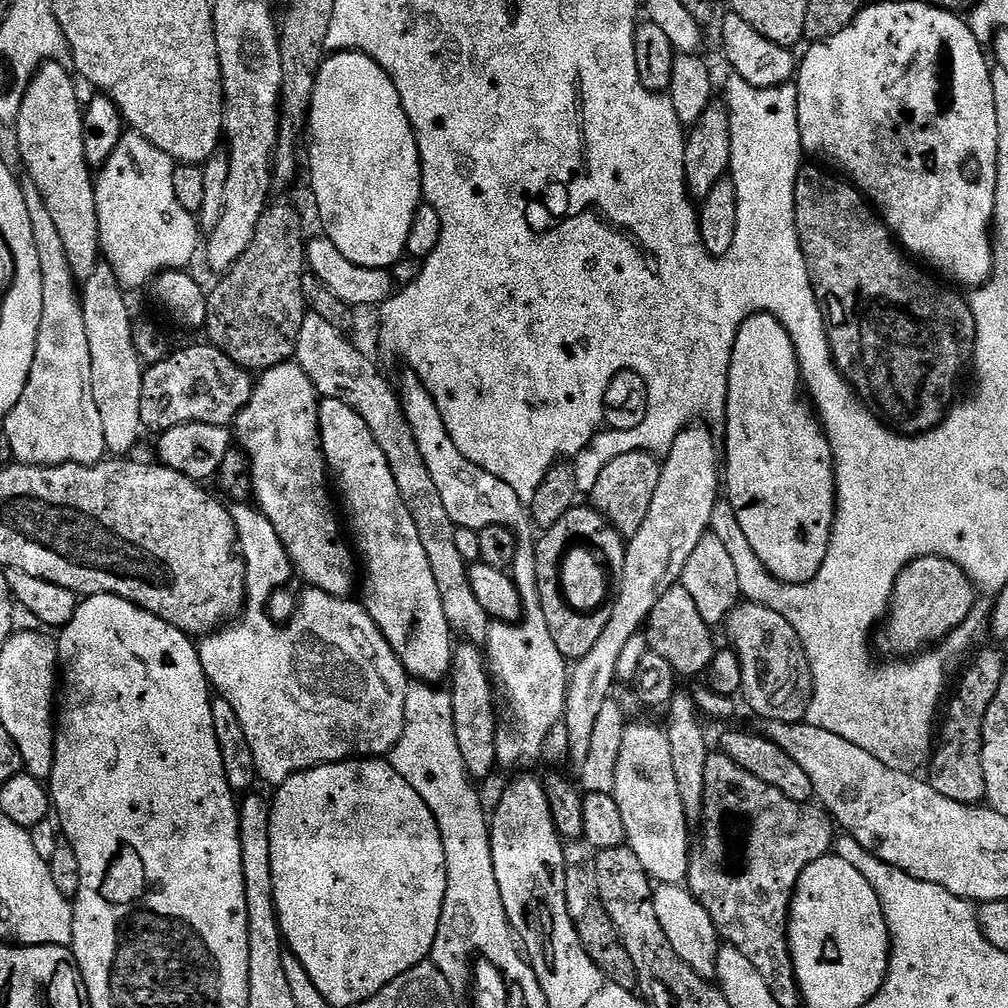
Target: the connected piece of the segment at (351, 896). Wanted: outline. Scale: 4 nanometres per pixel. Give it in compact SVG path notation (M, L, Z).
M336 760L333 764L320 764L317 768L305 767L292 773L275 789L276 801L271 801L270 804L268 833L272 900L276 903L280 934L284 937L291 955L304 964L312 985L327 998L334 997L335 992L368 994L380 989L388 980L399 976L405 966L411 965L423 953L420 951L424 947L425 951L435 941L440 927L443 902L447 898L448 872L443 834L440 833L436 815L427 804L421 789L410 783L407 775L396 769L395 763L385 760Z

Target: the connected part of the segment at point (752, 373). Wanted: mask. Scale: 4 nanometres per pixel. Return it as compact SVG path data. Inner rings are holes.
M757 312L750 316L738 329L736 341L732 347L732 365L728 367L728 406L726 409L726 421L728 420L728 472L726 468L726 492L728 488L728 500L736 511L736 524L740 527L742 535L748 539L751 555L756 556L764 563L765 568L778 580L785 582L803 582L811 580L819 572L822 562L828 553L828 544L832 541L832 523L836 521L836 490L838 476L834 471L832 459L832 446L828 443L828 437L813 409L806 403L802 395L802 377L800 366L797 363L797 352L792 344L792 338L788 330L780 322L768 315L767 312Z

